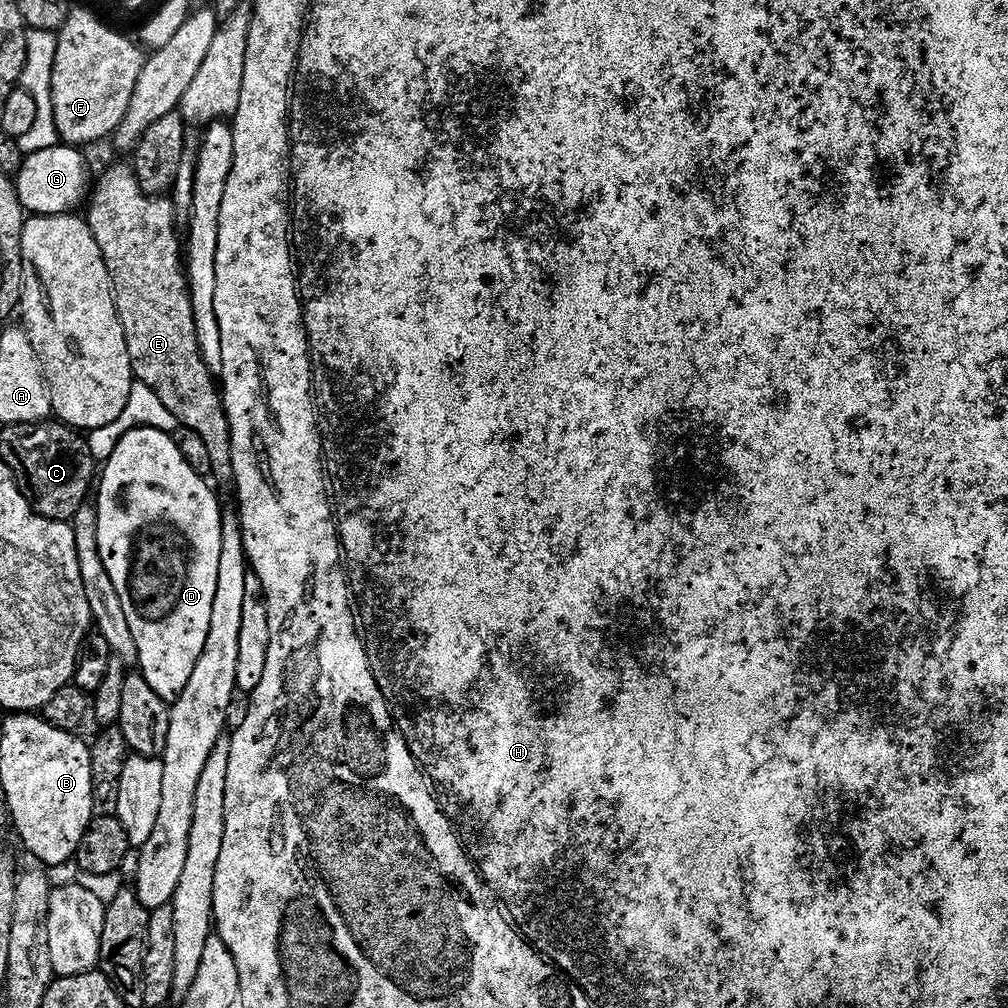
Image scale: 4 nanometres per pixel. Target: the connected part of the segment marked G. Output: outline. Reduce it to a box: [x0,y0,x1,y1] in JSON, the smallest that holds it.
[18,146,90,216]

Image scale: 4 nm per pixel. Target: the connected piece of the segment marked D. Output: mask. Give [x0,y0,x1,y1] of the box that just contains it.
[94,427,223,702]

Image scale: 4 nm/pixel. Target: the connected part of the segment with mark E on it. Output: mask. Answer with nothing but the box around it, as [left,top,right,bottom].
[86,163,234,485]

